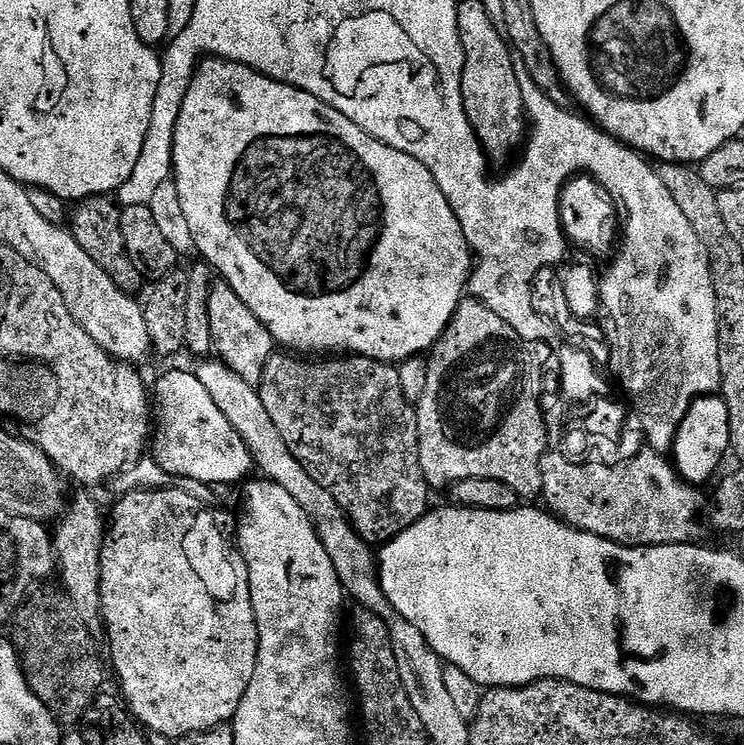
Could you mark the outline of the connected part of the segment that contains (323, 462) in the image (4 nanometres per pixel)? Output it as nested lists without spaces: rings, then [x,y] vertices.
[[[273,354],[269,358],[268,364],[262,369],[262,379],[259,383],[261,382],[260,400],[264,403],[265,414],[268,415],[265,417],[277,429],[280,438],[288,444],[289,450],[312,473],[312,476],[334,496],[354,531],[368,544],[376,546],[381,542],[393,540],[400,532],[405,532],[407,528],[417,524],[430,510],[430,504],[428,504],[430,489],[424,480],[424,471],[420,465],[420,435],[416,425],[416,409],[411,403],[408,405],[408,400],[404,397],[404,384],[400,381],[399,370],[396,369],[399,367],[392,362],[371,360],[365,356],[349,355],[347,358],[320,358],[317,359],[320,361],[315,364],[312,361],[315,359],[312,358],[297,358],[292,354],[284,355],[288,356]]]

